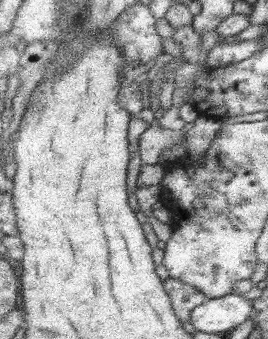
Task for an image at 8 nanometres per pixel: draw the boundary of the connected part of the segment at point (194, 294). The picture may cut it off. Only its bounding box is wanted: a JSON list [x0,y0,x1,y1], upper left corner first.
[163,277,208,322]

